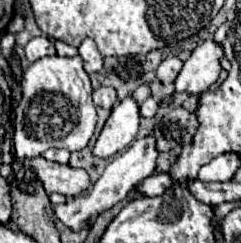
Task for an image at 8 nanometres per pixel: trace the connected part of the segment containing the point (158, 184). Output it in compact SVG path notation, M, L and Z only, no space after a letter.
M154 173L148 179L144 179L144 183L138 187L138 191L148 197L156 197L156 195L162 195L166 189L170 189L172 183L174 181L168 173Z

